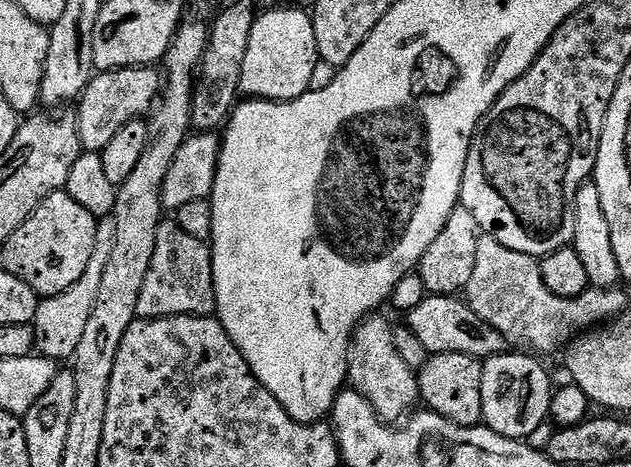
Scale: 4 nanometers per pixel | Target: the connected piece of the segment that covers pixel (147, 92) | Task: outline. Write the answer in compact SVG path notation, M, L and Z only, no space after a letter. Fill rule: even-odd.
M130 67L98 72L77 103L80 148L83 151L102 153L105 145L109 145L109 141L117 137L120 129L129 125L129 121L152 114L160 94L161 75L155 67Z

